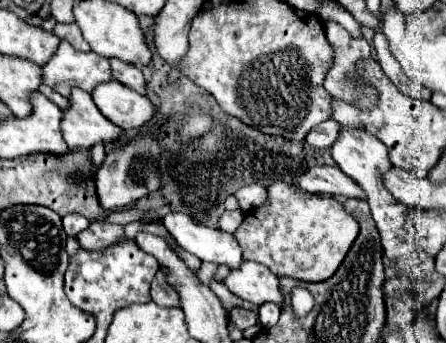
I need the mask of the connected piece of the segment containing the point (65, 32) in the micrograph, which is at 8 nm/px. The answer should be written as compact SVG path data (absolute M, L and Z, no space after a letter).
M72 22L72 24L56 24L54 34L58 38L66 38L78 50L90 50L90 46L88 46L88 42L84 42L82 32L80 32L80 28L78 28L76 22Z

